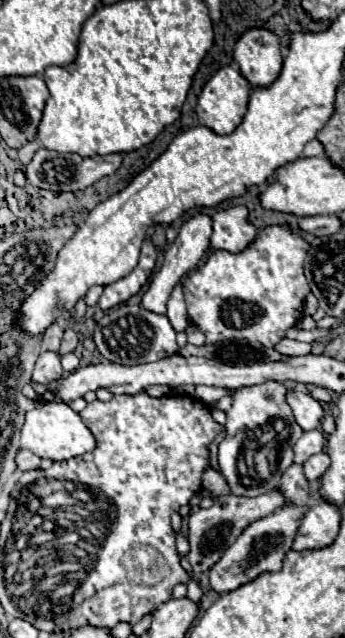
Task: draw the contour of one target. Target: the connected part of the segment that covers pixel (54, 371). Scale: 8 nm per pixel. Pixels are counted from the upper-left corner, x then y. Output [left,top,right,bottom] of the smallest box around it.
[32,350,64,384]

